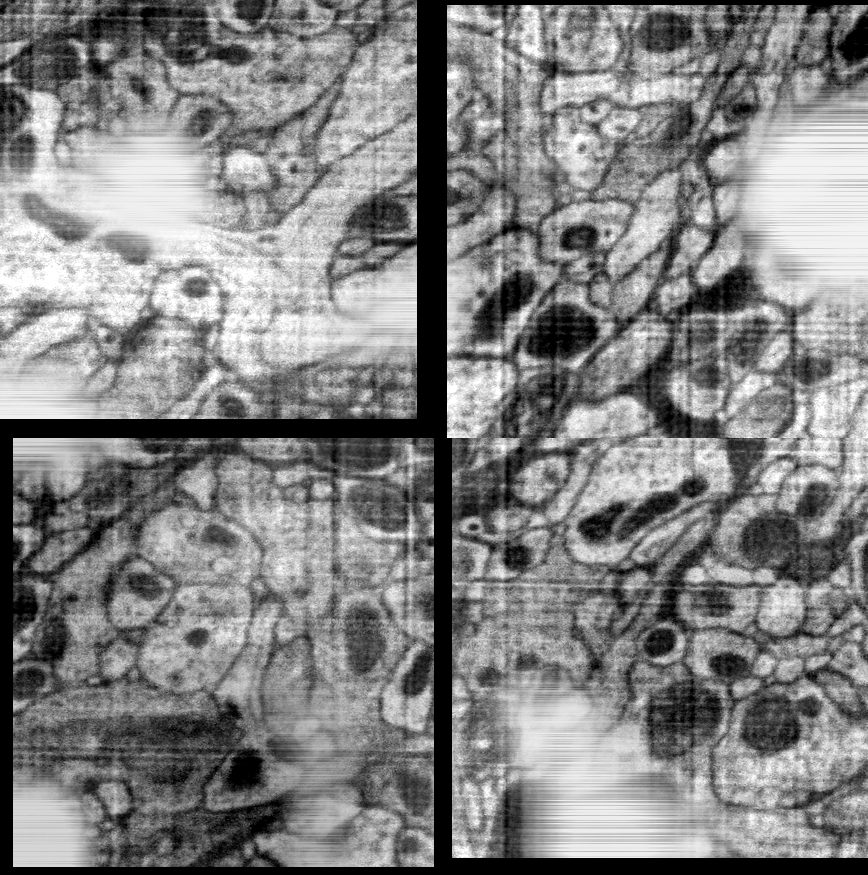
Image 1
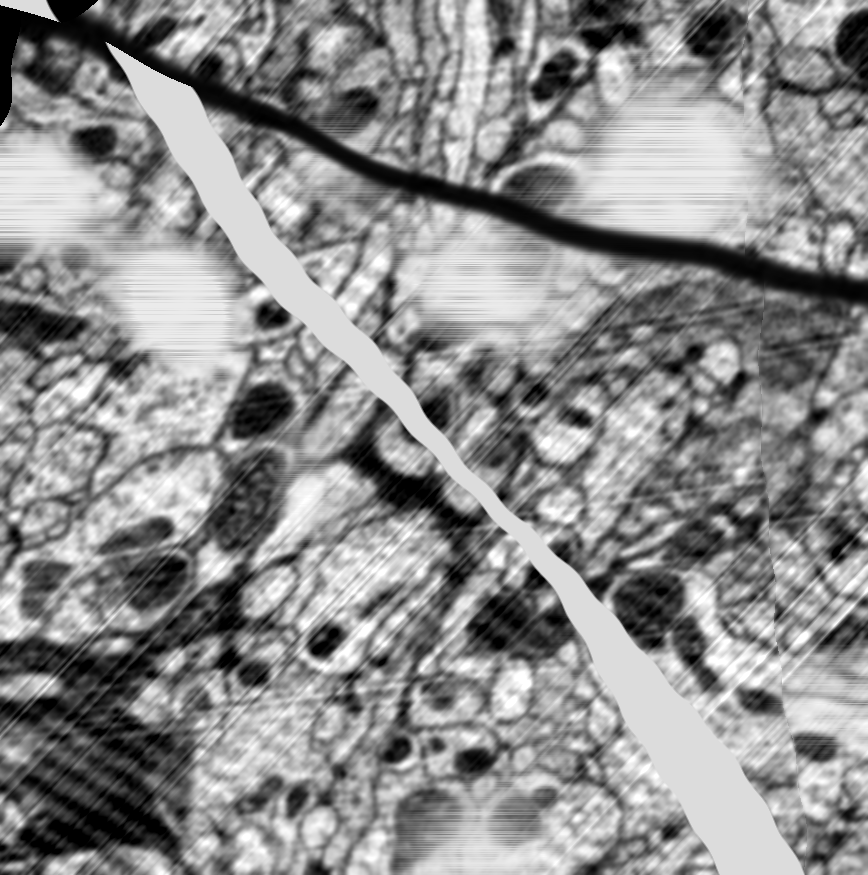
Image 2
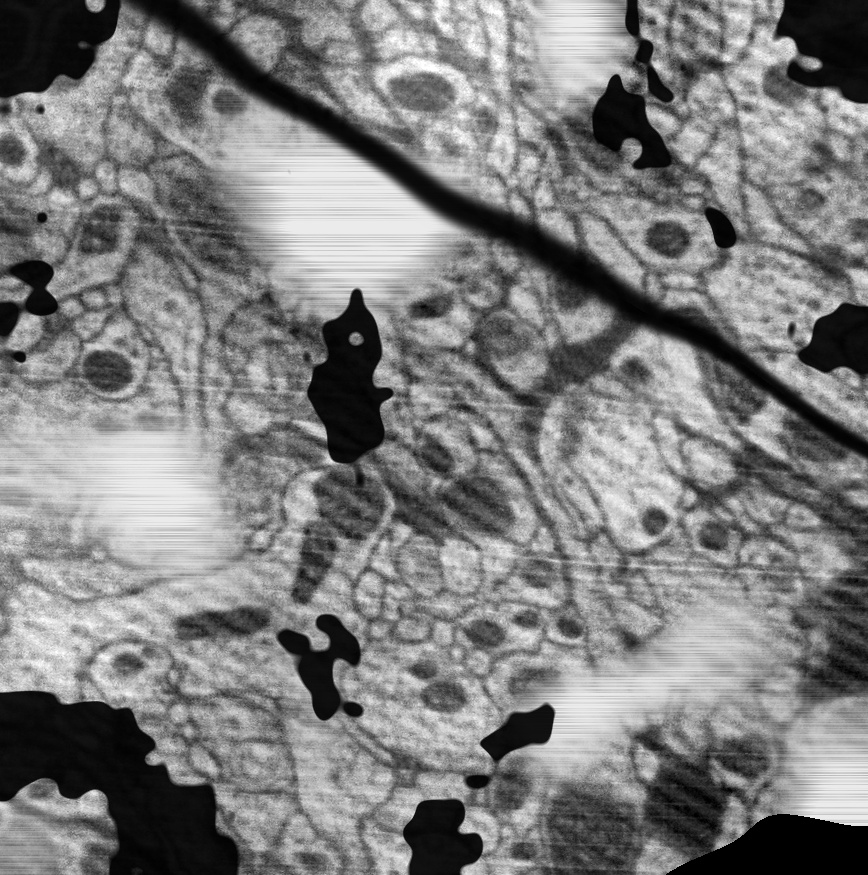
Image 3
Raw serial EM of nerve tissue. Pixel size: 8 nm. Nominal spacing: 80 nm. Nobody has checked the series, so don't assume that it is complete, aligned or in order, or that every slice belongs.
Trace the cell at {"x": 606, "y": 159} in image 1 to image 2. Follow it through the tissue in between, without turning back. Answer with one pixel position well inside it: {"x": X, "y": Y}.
{"x": 280, "y": 194}

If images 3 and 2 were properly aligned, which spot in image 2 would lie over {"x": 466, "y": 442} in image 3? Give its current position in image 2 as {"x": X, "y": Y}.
{"x": 512, "y": 561}

